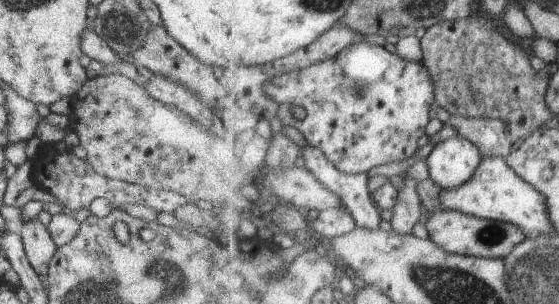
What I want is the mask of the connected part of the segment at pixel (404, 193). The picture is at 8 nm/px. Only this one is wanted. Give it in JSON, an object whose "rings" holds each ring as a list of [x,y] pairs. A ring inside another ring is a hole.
{"rings":[[[409,175],[405,181],[405,187],[398,189],[399,199],[391,220],[392,230],[399,234],[411,234],[411,229],[421,221],[423,215],[423,203],[417,193],[418,181]]]}

